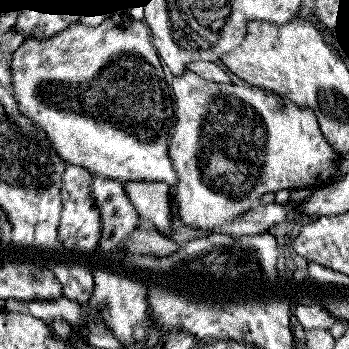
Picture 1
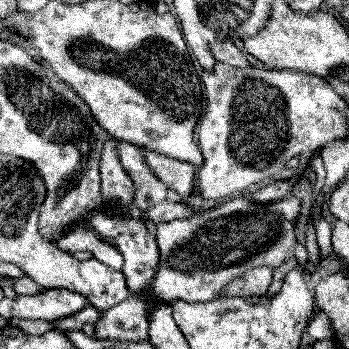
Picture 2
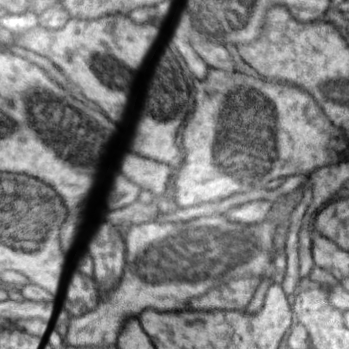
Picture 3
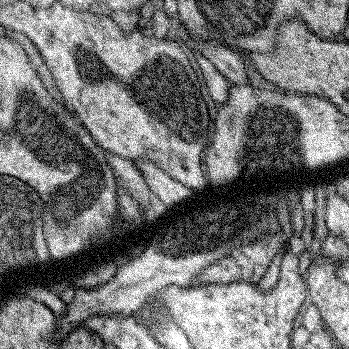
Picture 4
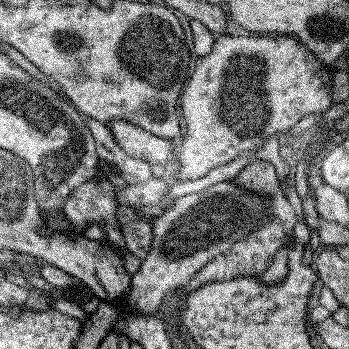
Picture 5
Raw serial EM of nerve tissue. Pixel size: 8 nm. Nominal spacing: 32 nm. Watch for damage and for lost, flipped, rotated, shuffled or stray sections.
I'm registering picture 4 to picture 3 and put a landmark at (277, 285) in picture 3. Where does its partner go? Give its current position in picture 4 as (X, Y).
(293, 255)

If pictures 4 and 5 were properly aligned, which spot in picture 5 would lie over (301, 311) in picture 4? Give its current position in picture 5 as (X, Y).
(316, 292)

